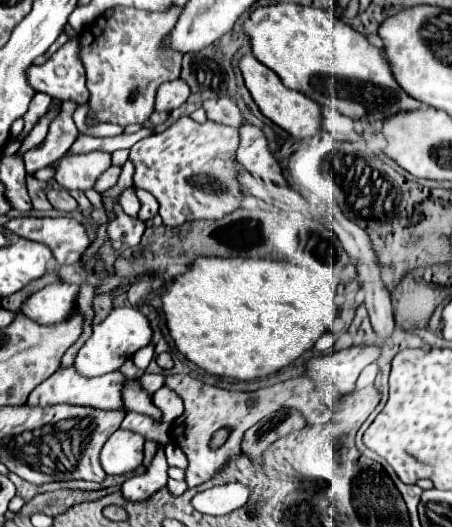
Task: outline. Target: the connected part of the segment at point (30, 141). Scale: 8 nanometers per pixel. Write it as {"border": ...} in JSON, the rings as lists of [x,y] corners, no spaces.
{"border":[[[53,100],[51,106],[49,106],[49,112],[47,112],[47,114],[31,128],[31,132],[23,138],[23,144],[21,144],[19,152],[17,152],[17,156],[23,158],[27,150],[37,148],[39,144],[43,144],[43,140],[45,140],[45,136],[47,136],[47,132],[49,132],[49,124],[51,124],[53,118],[59,114],[59,108],[61,108],[61,102],[59,102],[59,100]]]}

